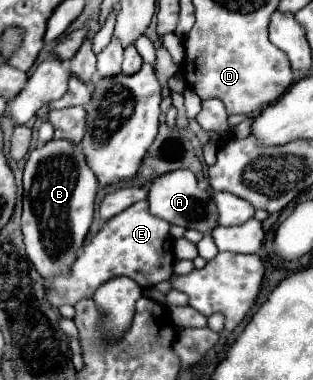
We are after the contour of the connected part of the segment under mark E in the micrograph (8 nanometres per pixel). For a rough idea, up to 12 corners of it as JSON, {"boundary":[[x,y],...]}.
{"boundary":[[147,200],[105,222],[69,274],[43,280],[55,308],[117,276],[173,274],[169,222]]}

